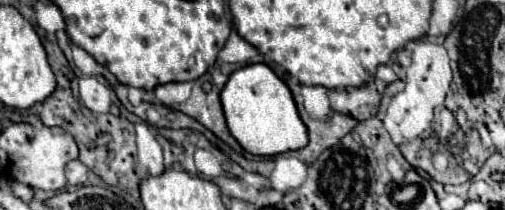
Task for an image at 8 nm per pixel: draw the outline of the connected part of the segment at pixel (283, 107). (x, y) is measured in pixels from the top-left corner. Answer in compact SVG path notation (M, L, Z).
M254 64L254 82L242 82L242 92L222 94L222 108L230 134L250 154L276 156L308 144L306 126L298 116L288 86L266 64Z

